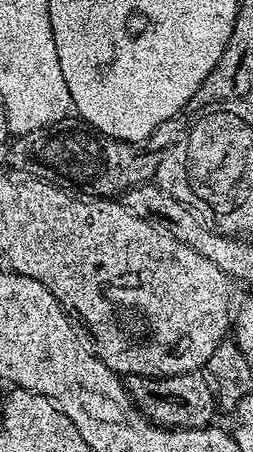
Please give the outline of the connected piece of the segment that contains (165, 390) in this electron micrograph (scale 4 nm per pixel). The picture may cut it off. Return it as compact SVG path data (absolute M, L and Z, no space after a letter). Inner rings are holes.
M205 373L177 374L167 378L145 378L131 374L125 379L130 399L156 426L172 430L199 430L215 421L214 388Z

